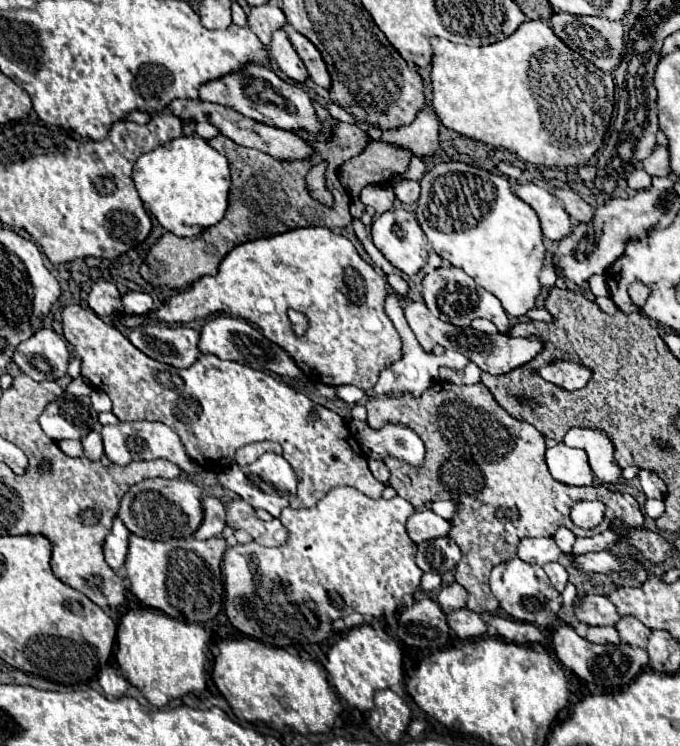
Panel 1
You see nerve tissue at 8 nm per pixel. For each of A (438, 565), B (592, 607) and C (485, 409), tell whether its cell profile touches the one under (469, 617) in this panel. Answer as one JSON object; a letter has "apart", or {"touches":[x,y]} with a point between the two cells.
{"A":"apart","B":"apart","C":{"touches":[473,610]}}

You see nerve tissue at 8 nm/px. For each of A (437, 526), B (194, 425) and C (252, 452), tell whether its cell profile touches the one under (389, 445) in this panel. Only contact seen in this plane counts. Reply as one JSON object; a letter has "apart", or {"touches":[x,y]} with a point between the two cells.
{"A":"apart","B":{"touches":[357,440]},"C":"apart"}

